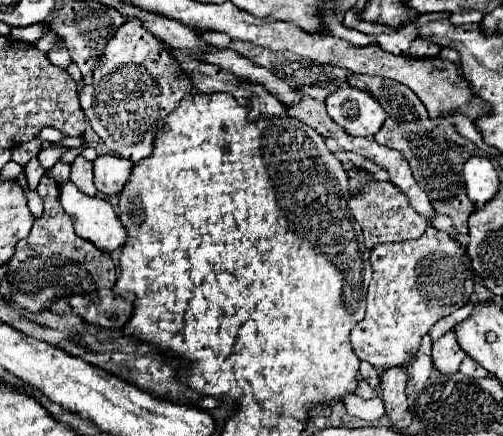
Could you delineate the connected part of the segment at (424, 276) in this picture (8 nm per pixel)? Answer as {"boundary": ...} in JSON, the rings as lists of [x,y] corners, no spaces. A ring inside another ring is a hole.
{"boundary":[[[433,225],[415,241],[375,245],[371,265],[373,281],[367,291],[365,319],[359,329],[351,331],[351,343],[359,359],[369,361],[377,371],[385,371],[409,363],[433,323],[469,301],[473,271],[465,249]]]}

